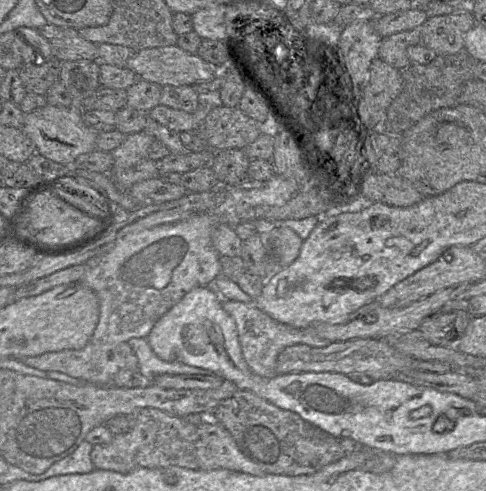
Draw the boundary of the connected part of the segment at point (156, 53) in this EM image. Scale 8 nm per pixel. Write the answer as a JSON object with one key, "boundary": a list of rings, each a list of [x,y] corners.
{"boundary":[[[176,44],[135,51],[128,59],[126,67],[135,72],[138,79],[157,83],[160,86],[193,85],[195,83],[210,81],[217,75],[217,70],[221,70],[213,67],[197,53],[190,53]]]}

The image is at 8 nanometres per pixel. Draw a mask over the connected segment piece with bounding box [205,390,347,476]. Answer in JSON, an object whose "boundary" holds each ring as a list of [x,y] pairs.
{"boundary":[[[237,390],[232,397],[221,401],[211,414],[205,416],[227,429],[242,453],[255,462],[266,474],[311,475],[347,455],[341,445],[341,439],[305,421],[298,414],[281,409],[248,390]]]}

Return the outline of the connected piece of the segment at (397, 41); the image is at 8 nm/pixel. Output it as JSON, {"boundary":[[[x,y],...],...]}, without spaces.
{"boundary":[[[419,29],[392,34],[382,39],[378,50],[378,58],[398,70],[404,69],[410,63],[406,54],[407,48],[421,43]]]}

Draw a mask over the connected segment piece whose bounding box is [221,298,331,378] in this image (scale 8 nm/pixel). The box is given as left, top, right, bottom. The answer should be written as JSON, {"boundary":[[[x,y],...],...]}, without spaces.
{"boundary":[[[221,298],[221,304],[223,309],[236,323],[238,339],[245,362],[254,373],[263,378],[274,378],[277,376],[277,357],[285,348],[299,344],[322,348],[331,343],[329,340],[321,338],[308,330],[294,328],[277,322],[258,309],[254,300],[253,303],[243,303]]]}

